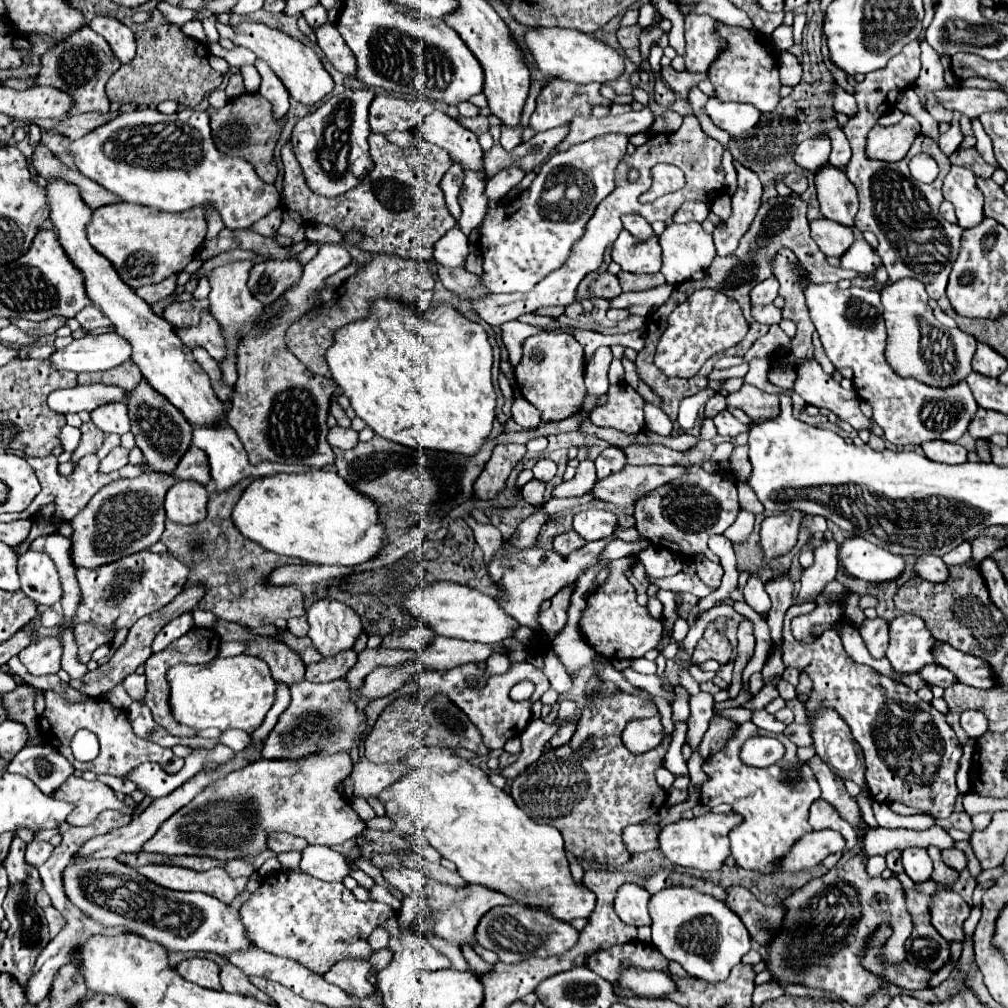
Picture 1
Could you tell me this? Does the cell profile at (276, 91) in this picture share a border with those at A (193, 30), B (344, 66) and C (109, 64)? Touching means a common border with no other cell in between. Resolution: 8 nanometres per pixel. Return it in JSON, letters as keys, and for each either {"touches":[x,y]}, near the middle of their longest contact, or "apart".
{"A":"apart","B":"apart","C":"apart"}

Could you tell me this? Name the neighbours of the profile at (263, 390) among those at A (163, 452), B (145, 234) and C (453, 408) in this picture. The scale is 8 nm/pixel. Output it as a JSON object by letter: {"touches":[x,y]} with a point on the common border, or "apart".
{"A":"apart","B":"apart","C":{"touches":[336,383]}}

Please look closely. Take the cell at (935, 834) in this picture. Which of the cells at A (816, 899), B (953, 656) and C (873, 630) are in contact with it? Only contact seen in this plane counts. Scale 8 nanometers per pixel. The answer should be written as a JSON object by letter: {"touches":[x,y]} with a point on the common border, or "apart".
{"A":{"touches":[861,849]},"B":"apart","C":"apart"}

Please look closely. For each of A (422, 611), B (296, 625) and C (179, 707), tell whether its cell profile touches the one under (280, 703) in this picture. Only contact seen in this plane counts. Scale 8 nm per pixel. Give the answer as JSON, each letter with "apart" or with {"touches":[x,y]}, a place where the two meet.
{"A":"apart","B":"apart","C":{"touches":[268,709]}}

